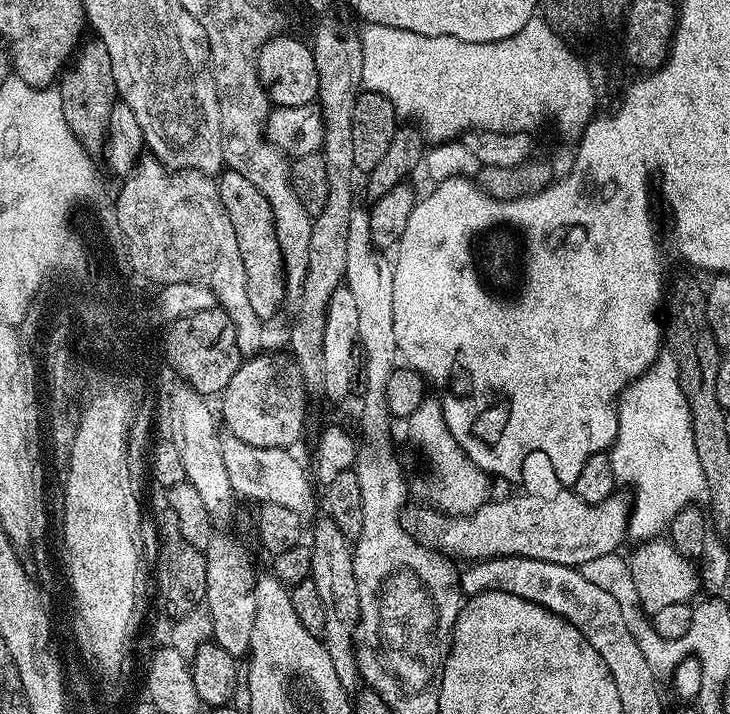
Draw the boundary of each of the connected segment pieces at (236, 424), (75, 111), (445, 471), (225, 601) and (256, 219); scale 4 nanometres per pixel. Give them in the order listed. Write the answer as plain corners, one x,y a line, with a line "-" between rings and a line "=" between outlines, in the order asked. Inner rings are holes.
257,354
254,356
247,357
241,363
240,369
234,374
234,378
230,378
230,382
225,386
222,393
222,399
220,408
218,404
218,412
222,417
222,424
228,427
227,431
231,435
237,436
242,442
246,442
252,448
287,448
291,449
293,447
292,443
299,438
304,432
304,419
308,416
308,399
310,399
310,393
304,386
304,379
300,373
300,368
297,366
295,360
292,359
291,355
284,354
284,356
264,356
265,354
=
99,38
85,39
77,47
71,57
70,67
59,77
58,87
63,113
66,114
70,130
76,135
77,144
85,152
98,153
99,148
101,151
105,147
106,137
110,131
110,114
118,101
110,50
106,50
106,46
=
425,399
406,421
408,436
426,458
433,476
433,505
447,516
471,516
489,501
491,479
476,464
470,462
465,452
454,442
445,424
444,412
439,401
-
490,481
490,482
489,482
=
217,535
204,552
206,558
206,615
212,621
211,639
226,654
237,658
249,655
250,634
254,630
254,571
248,560
236,549
236,544
226,537
=
231,170
219,173
216,189
230,218
230,226
234,226
234,238
238,238
238,250
246,270
246,295
250,298
250,307
262,322
268,322
286,297
284,259
274,230
270,202
266,202
266,198
262,198
258,189
250,186
242,174

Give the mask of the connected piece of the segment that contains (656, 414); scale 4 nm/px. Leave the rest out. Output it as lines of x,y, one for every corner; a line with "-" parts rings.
661,351
654,363
624,389
624,393
618,397
616,413
618,434
610,449
613,478
621,485
629,484
632,487
628,536
636,539
636,542
643,542
659,537
683,508
695,505
696,499
703,497
706,492
698,450
694,450
692,419
686,394
682,394
671,352

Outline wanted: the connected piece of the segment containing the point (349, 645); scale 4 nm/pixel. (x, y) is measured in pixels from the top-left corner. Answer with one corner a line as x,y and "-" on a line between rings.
329,518
317,519
310,528
312,541
312,575
314,590
318,590
318,598
322,598
322,615
326,618
326,626
322,639
330,658
334,662
334,674
338,674
338,682
349,690
361,687
360,667
356,664
356,628
360,624
360,607
358,606
358,582
354,578
353,549
350,541
334,526

